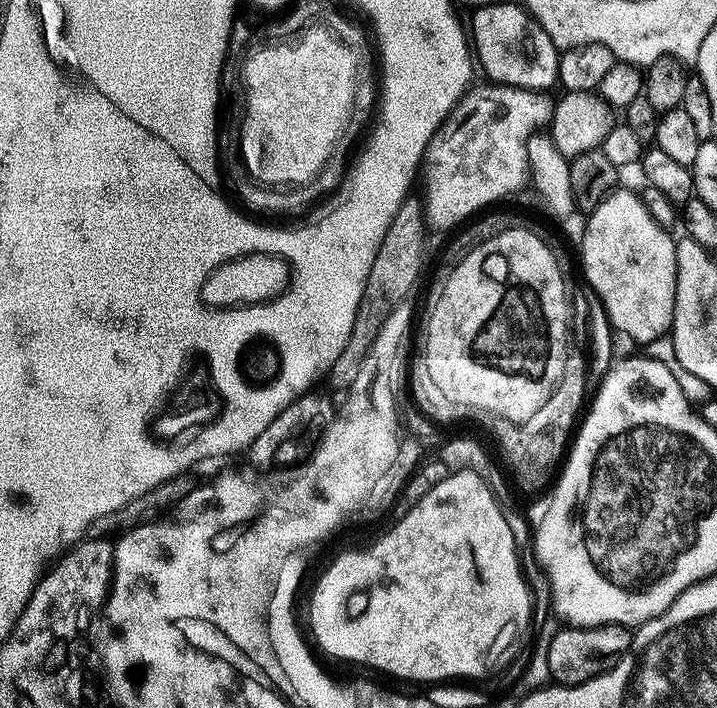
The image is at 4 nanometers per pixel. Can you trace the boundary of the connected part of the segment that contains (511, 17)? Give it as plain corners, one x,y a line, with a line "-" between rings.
514,2
478,9
472,16
472,28
470,24
470,44
489,81
533,90
548,90
557,83
560,52
539,22

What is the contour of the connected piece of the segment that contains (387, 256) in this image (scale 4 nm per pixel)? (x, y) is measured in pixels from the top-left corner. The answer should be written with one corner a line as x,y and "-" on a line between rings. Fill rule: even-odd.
408,200
394,214
394,222
390,222
390,230
386,230
386,238
382,238
382,246
374,258
374,266
370,266
370,278
366,278
366,290
362,290
362,302
358,302
358,314
354,314
354,330
350,330
350,338
342,349
342,354
330,366
326,377
339,390
347,390
358,378
358,370
374,342
378,338
378,330
382,322
405,299
404,296
416,284
420,276
420,255
424,252
424,228
426,229
421,207

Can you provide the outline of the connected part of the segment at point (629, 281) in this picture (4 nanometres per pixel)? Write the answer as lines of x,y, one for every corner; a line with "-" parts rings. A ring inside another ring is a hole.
617,190
612,192
605,200
594,209
587,217
588,225
584,228
584,237
580,240
580,256
578,252
578,260
584,263
584,276
588,279
587,287
596,292
598,298
604,304
605,312
608,315
609,322
617,333
620,332
624,336
629,336
632,340
637,340
640,346
647,346
652,340
658,339
659,336
669,335
672,319
674,318
674,298
676,297
676,240
673,233
669,229
658,226
658,222
654,222
654,218
650,218
650,210
646,210
646,206
640,201
639,195
634,191
623,192

